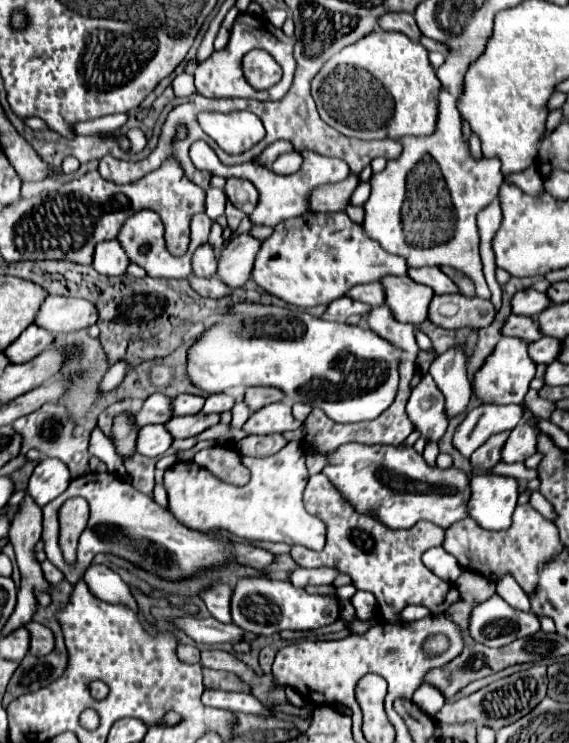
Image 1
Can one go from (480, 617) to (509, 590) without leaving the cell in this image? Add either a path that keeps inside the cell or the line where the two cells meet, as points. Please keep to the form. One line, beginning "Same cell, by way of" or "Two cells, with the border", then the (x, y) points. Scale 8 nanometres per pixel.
Two cells, with the border (496, 593), (499, 596), (501, 596), (501, 598), (504, 598), (513, 608), (525, 612), (531, 611)

